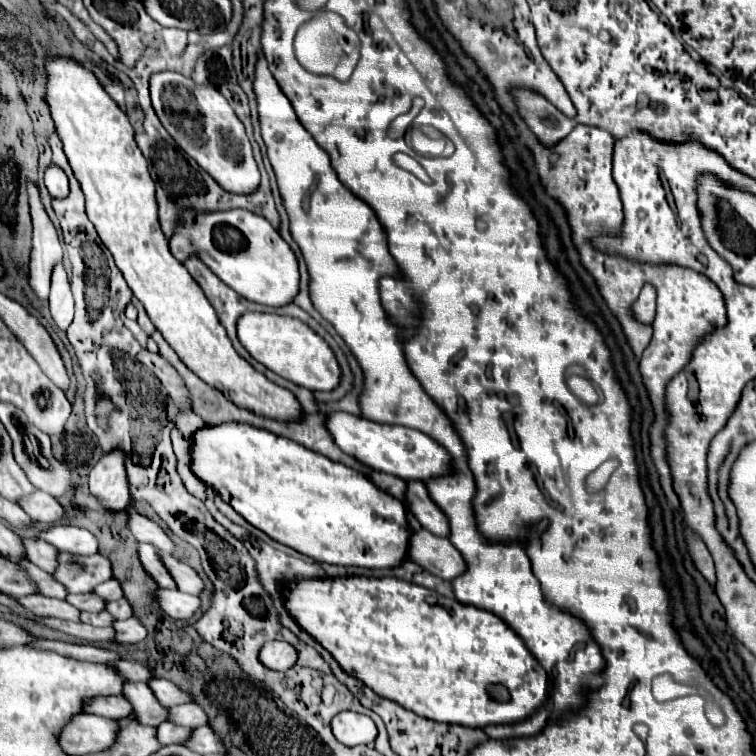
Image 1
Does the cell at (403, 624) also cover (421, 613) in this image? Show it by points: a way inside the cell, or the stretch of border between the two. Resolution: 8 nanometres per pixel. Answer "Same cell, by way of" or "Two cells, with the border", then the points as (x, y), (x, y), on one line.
Same cell, by way of (412, 617)

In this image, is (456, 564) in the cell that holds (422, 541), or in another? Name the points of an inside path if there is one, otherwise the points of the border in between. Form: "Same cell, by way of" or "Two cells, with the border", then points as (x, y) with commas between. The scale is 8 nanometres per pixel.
Same cell, by way of (438, 557)

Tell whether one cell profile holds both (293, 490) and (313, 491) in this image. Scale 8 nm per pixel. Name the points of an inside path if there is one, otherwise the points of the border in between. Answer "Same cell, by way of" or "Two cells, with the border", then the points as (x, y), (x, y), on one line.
Same cell, by way of (304, 495)

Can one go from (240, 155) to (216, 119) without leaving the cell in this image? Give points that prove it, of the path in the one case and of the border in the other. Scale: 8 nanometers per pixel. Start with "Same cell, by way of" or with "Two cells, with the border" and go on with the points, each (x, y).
Same cell, by way of (226, 135)

